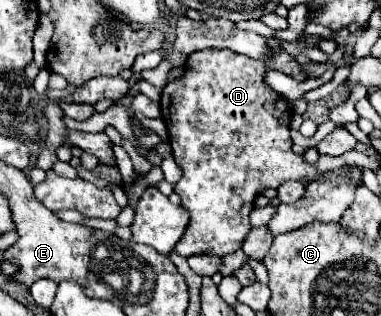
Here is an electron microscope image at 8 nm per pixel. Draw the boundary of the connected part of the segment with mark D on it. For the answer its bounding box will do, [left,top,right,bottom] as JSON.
[130,49,320,257]

